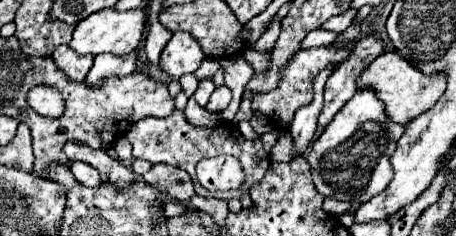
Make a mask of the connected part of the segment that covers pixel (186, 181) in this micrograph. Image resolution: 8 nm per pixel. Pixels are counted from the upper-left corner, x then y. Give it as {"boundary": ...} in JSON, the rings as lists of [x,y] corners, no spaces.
{"boundary":[[[155,164],[145,176],[145,182],[153,184],[157,190],[165,192],[167,196],[171,196],[177,202],[187,204],[189,198],[195,194],[193,190],[193,182],[191,176],[185,170],[177,168],[177,166],[169,166],[169,164]]]}

